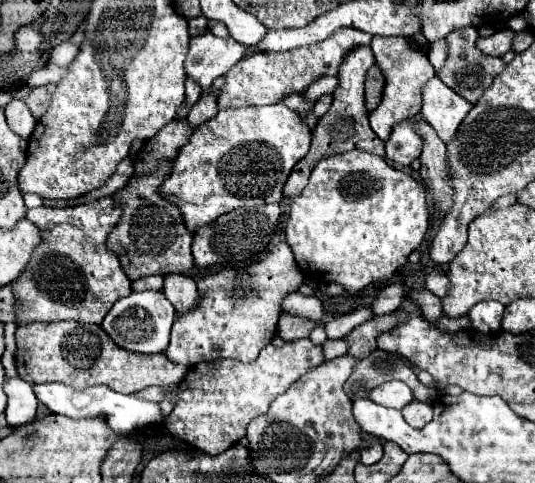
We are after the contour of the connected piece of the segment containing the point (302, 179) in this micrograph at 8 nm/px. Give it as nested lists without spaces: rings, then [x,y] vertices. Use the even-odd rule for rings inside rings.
[[[364,45],[364,47],[354,47],[350,51],[350,55],[346,55],[346,59],[342,61],[342,67],[338,71],[338,87],[334,91],[334,103],[332,107],[328,109],[328,113],[324,117],[320,117],[316,129],[312,131],[312,145],[310,145],[310,151],[306,157],[302,157],[286,185],[284,185],[284,195],[294,199],[302,193],[302,189],[306,187],[308,183],[308,177],[310,177],[310,171],[316,167],[318,161],[330,157],[330,155],[336,155],[336,153],[346,153],[346,151],[352,151],[352,149],[364,149],[364,151],[370,151],[374,155],[384,155],[384,143],[378,139],[378,135],[374,135],[374,131],[370,129],[368,125],[368,111],[364,107],[364,87],[362,87],[362,79],[366,75],[366,71],[374,65],[374,55],[372,55],[372,49],[370,45]]]

